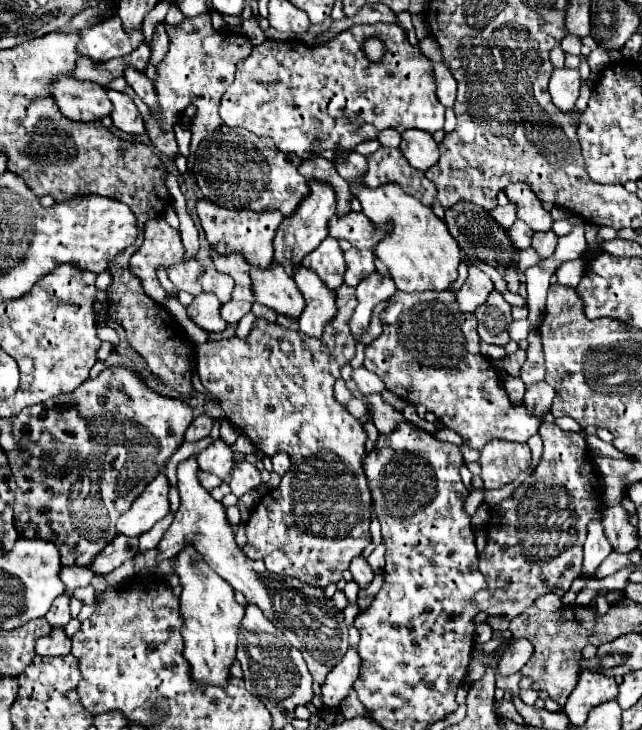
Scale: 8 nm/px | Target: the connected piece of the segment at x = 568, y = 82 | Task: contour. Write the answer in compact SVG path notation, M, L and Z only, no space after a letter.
M561 68L555 70L549 82L549 92L551 92L551 100L553 104L561 110L561 112L573 112L575 108L575 100L579 98L579 88L581 88L581 80L579 80L579 72L571 70L571 68Z

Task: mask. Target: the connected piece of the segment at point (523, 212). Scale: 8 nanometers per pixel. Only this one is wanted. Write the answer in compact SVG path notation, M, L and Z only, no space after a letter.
M515 182L505 190L509 202L517 206L517 218L523 220L533 232L547 232L551 230L553 218L549 212L543 210L541 200L529 190L529 184Z

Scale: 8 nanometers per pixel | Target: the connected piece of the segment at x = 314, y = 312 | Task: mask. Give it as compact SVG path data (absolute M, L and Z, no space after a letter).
M303 266L295 272L297 288L301 290L307 306L299 318L299 330L307 336L321 338L325 324L329 324L337 316L335 306L335 292L331 292L313 270L307 270Z

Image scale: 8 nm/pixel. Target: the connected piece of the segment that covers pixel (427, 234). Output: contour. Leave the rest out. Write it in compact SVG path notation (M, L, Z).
M353 152L346 159L335 160L334 165L338 174L351 184L353 196L363 206L363 214L369 216L369 220L375 222L375 226L381 228L385 226L385 222L389 220L393 222L393 232L375 246L375 254L389 268L389 274L395 280L397 290L403 292L449 290L459 276L457 268L461 262L461 248L449 234L445 222L441 222L433 214L433 210L425 208L417 198L411 198L409 194L405 196L405 192L395 184L385 184L375 190L363 188L363 176L367 171L367 159L363 155Z

